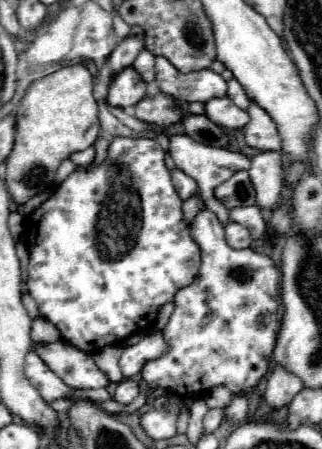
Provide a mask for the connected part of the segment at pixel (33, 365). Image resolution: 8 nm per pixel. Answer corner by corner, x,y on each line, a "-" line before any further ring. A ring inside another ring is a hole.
30,350
28,356
26,356
26,378
30,380
30,384
40,390
40,396
46,400
46,402
52,402
52,400
58,400
58,398
90,398
90,400
110,400
112,396
104,390
104,388
98,388
98,390
76,390
76,388
70,388
62,382
60,376
56,376
44,362
42,358

